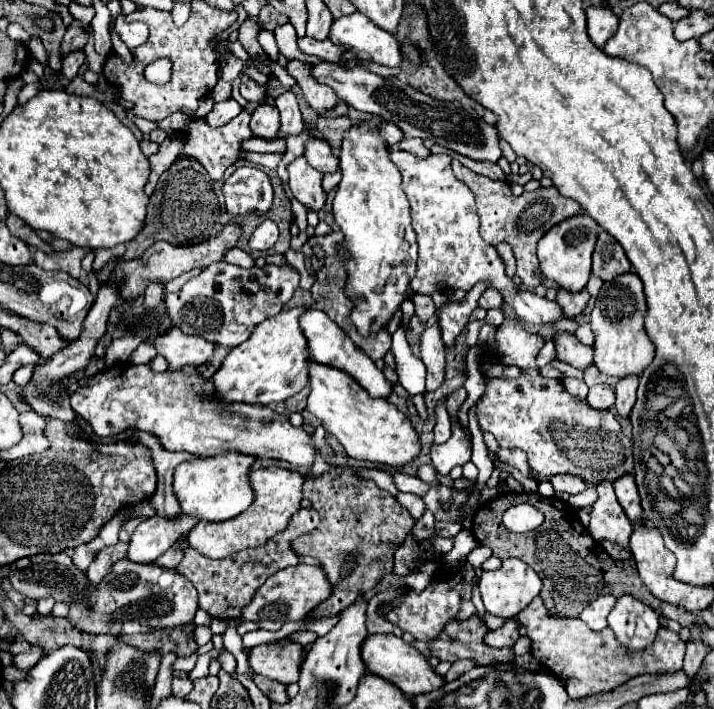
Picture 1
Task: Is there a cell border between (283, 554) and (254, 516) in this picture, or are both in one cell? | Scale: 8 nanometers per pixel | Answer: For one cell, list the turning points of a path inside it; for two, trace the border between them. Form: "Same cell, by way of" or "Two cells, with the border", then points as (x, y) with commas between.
Two cells, with the border (218, 559), (231, 556), (233, 553), (243, 549), (264, 545), (273, 535), (285, 529), (290, 518), (300, 508)

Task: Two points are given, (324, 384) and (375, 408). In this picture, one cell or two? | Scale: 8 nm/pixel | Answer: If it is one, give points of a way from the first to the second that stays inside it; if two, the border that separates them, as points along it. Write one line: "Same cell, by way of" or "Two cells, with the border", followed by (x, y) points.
Same cell, by way of (323, 390)

